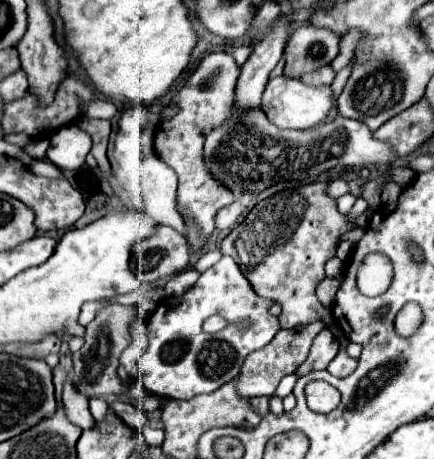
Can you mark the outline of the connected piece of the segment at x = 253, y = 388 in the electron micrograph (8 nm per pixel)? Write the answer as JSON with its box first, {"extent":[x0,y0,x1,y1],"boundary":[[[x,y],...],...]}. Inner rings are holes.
{"extent":[235,321,325,399],"boundary":[[[315,321],[303,327],[295,327],[295,329],[279,329],[277,335],[273,337],[273,341],[269,345],[265,345],[265,349],[257,349],[253,353],[249,353],[249,357],[245,359],[245,365],[241,367],[239,377],[235,379],[235,389],[241,397],[251,399],[251,397],[271,397],[275,395],[275,389],[279,385],[279,381],[289,375],[295,373],[297,369],[307,358],[313,337],[317,337],[317,333],[321,333],[321,329],[325,329],[323,321]]]}

